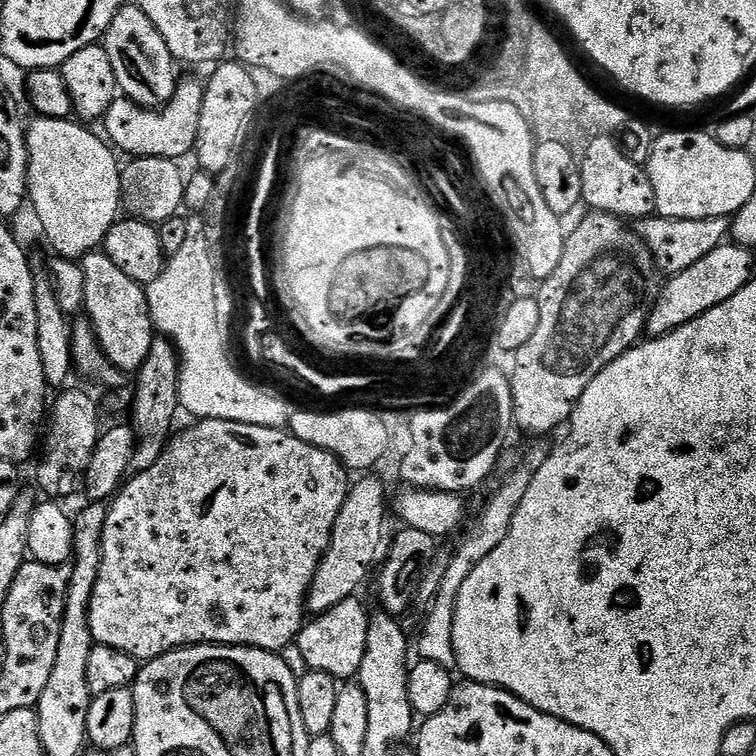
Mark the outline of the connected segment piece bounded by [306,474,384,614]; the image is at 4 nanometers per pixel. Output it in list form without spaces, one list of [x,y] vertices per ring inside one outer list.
[[[372,474],[357,480],[360,481],[348,489],[346,502],[334,522],[330,546],[314,574],[306,605],[309,613],[319,614],[338,606],[338,602],[353,599],[371,574],[372,563],[380,552],[380,543],[384,540],[384,484]]]

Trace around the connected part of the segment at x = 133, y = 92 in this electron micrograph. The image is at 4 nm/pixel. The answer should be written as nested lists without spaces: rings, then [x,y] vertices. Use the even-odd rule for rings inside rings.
[[[134,2],[125,3],[124,9],[114,16],[114,22],[104,32],[102,43],[114,66],[118,89],[127,99],[141,108],[159,110],[169,104],[176,93],[178,61],[170,54],[166,38],[158,34],[158,26]]]

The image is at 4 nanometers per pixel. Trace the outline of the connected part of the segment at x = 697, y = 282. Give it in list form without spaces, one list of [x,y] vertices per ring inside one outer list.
[[[725,242],[710,250],[706,258],[694,262],[690,270],[682,270],[671,277],[663,285],[660,297],[656,299],[656,305],[652,308],[646,329],[647,335],[652,338],[664,336],[667,332],[673,332],[675,328],[686,326],[686,322],[706,314],[706,310],[734,298],[734,294],[738,294],[742,286],[754,279],[752,256],[753,253],[749,249],[741,248],[735,242]]]

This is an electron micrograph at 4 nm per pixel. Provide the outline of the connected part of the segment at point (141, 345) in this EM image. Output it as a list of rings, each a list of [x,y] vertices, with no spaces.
[[[103,250],[87,252],[82,257],[80,269],[84,275],[84,307],[83,311],[88,312],[87,319],[90,321],[96,337],[100,340],[100,350],[108,363],[116,367],[117,373],[135,374],[140,367],[150,358],[150,346],[154,339],[154,325],[152,315],[148,309],[148,294],[145,285],[134,282],[127,274],[111,260]]]

